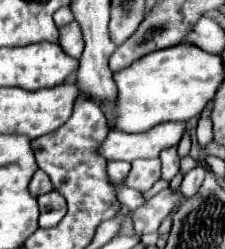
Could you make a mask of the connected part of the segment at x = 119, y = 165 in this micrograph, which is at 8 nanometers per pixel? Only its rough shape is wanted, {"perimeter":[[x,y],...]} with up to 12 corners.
{"perimeter":[[108,162],[112,182],[122,182],[130,170],[128,162]]}

